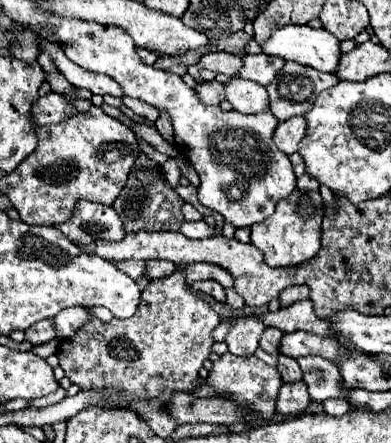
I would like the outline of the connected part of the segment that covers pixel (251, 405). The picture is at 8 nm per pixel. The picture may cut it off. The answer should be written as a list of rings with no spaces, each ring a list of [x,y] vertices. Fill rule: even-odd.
[[[229,352],[223,354],[217,362],[213,362],[213,368],[211,368],[205,382],[217,390],[217,396],[229,398],[239,408],[255,412],[261,420],[271,420],[273,418],[275,404],[277,404],[277,394],[279,394],[279,388],[283,386],[283,378],[279,376],[275,366],[269,366],[255,356],[239,358],[239,356],[233,356]]]

